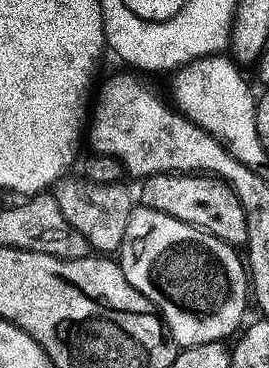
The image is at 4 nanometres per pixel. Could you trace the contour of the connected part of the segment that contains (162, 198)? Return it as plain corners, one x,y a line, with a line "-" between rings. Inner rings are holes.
156,174
147,179
138,192
143,209
162,212
166,216
174,216
174,220
182,220
185,228
193,226
204,230
210,236
217,237
227,246
247,247
248,217
244,211
242,200
220,178
197,176
194,174

